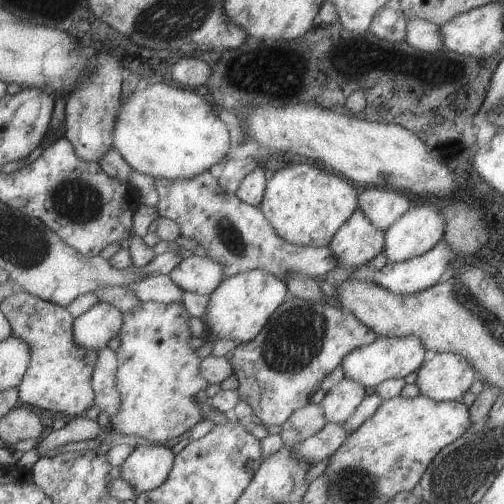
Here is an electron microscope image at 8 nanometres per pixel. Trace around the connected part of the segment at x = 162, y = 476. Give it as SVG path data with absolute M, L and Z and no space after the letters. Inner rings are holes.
M171 445L138 446L123 463L120 478L132 486L138 496L164 484L174 462Z

